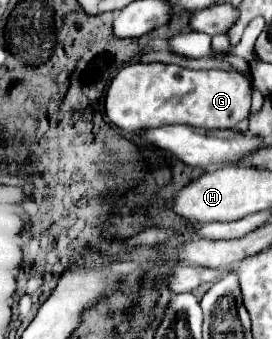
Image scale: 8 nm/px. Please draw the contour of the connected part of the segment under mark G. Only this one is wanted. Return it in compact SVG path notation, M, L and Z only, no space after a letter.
M132 63L114 77L108 89L106 115L116 127L130 133L164 125L230 129L250 115L250 85L236 71L196 71L166 63Z

